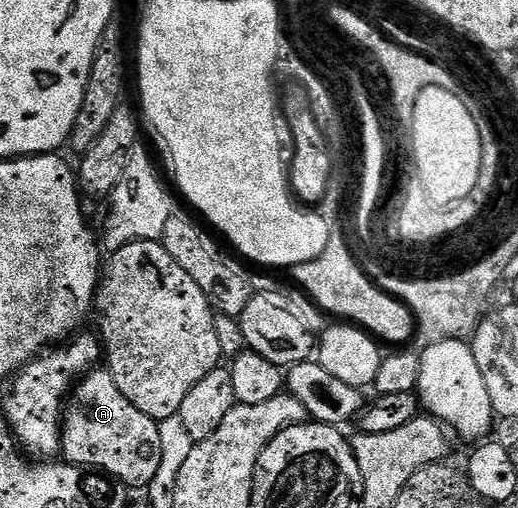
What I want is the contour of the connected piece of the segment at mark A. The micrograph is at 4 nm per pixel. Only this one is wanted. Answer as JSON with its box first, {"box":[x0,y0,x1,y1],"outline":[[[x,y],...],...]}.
{"box":[61,370,161,489],"outline":[[[92,370],[69,393],[63,414],[61,456],[68,464],[98,470],[128,489],[146,489],[161,466],[161,434],[153,418],[141,414],[117,390],[110,370]]]}

